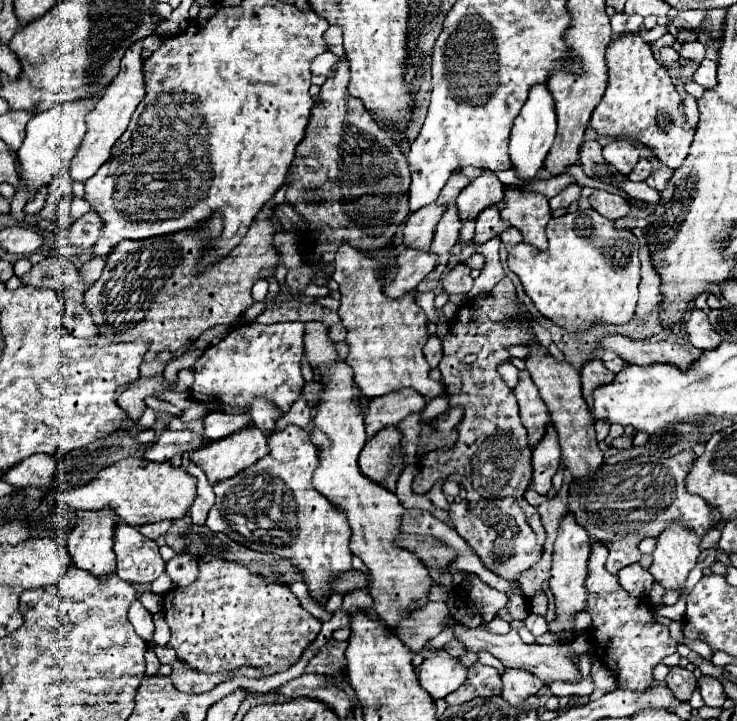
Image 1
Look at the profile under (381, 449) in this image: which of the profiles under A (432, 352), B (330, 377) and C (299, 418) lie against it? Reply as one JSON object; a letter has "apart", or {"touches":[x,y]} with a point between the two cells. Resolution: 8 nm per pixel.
{"A":"apart","B":{"touches":[368,476]},"C":"apart"}

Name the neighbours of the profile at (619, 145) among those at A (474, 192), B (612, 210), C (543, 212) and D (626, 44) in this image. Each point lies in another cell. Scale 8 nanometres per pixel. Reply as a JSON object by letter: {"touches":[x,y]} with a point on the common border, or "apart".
{"A":"apart","B":"apart","C":"apart","D":{"touches":[623,137]}}

